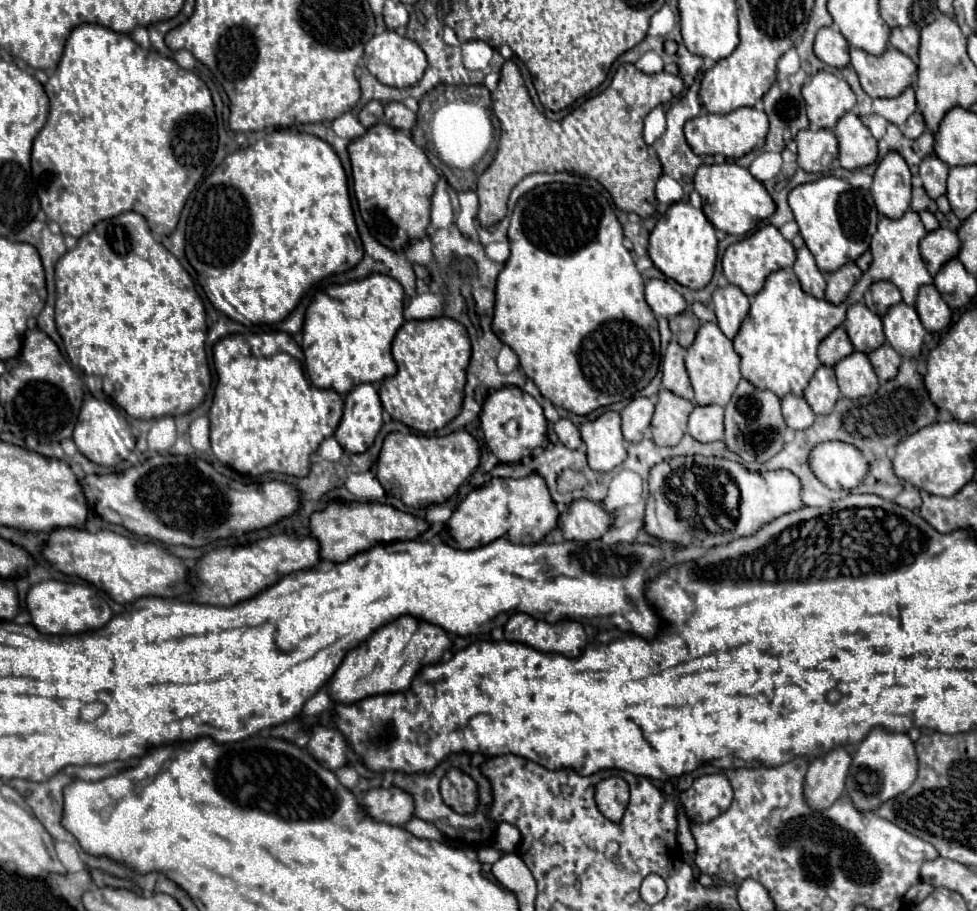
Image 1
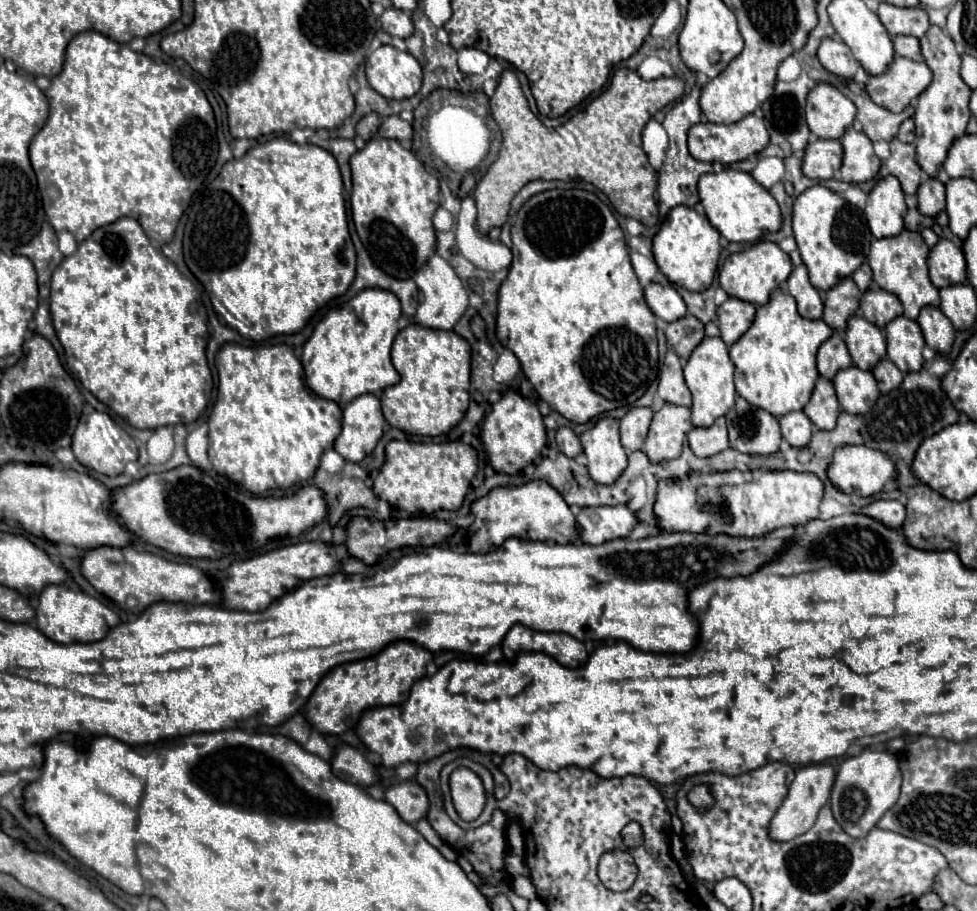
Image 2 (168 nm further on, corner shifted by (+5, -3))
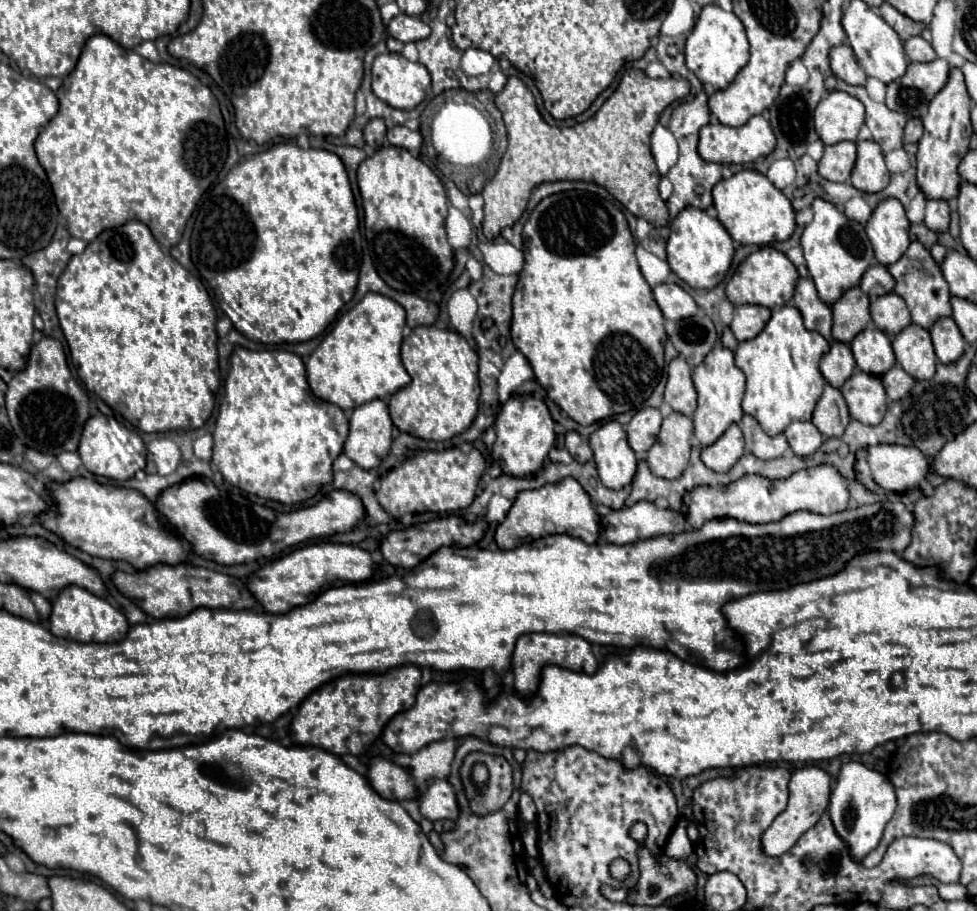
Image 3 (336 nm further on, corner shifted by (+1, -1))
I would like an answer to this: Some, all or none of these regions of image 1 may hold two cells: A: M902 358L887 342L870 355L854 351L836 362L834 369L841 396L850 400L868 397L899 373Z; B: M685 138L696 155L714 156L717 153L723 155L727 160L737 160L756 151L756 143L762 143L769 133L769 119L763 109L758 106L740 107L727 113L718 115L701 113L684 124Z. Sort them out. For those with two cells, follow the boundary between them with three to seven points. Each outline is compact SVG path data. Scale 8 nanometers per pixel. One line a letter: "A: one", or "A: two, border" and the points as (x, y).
A: two, border (867, 356), (874, 370), (881, 383)
B: one

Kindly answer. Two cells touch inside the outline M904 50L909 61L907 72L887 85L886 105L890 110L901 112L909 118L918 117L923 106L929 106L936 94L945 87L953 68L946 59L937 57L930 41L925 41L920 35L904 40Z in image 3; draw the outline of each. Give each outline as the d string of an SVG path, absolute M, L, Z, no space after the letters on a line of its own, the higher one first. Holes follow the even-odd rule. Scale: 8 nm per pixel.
M920 35L904 40L904 50L909 62L926 63L937 58L930 41Z
M939 57L932 62L909 62L905 75L887 85L886 105L909 118L921 116L923 106L929 106L947 84L952 69L946 59Z

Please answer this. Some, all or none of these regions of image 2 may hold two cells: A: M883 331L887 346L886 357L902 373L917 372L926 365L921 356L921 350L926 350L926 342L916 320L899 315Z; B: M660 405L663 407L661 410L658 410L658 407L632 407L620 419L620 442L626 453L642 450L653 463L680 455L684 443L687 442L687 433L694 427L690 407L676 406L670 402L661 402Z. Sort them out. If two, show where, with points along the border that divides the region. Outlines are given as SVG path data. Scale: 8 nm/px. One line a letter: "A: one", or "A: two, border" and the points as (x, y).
A: one
B: two, border (655, 408), (648, 425), (646, 437), (641, 446), (642, 449)

